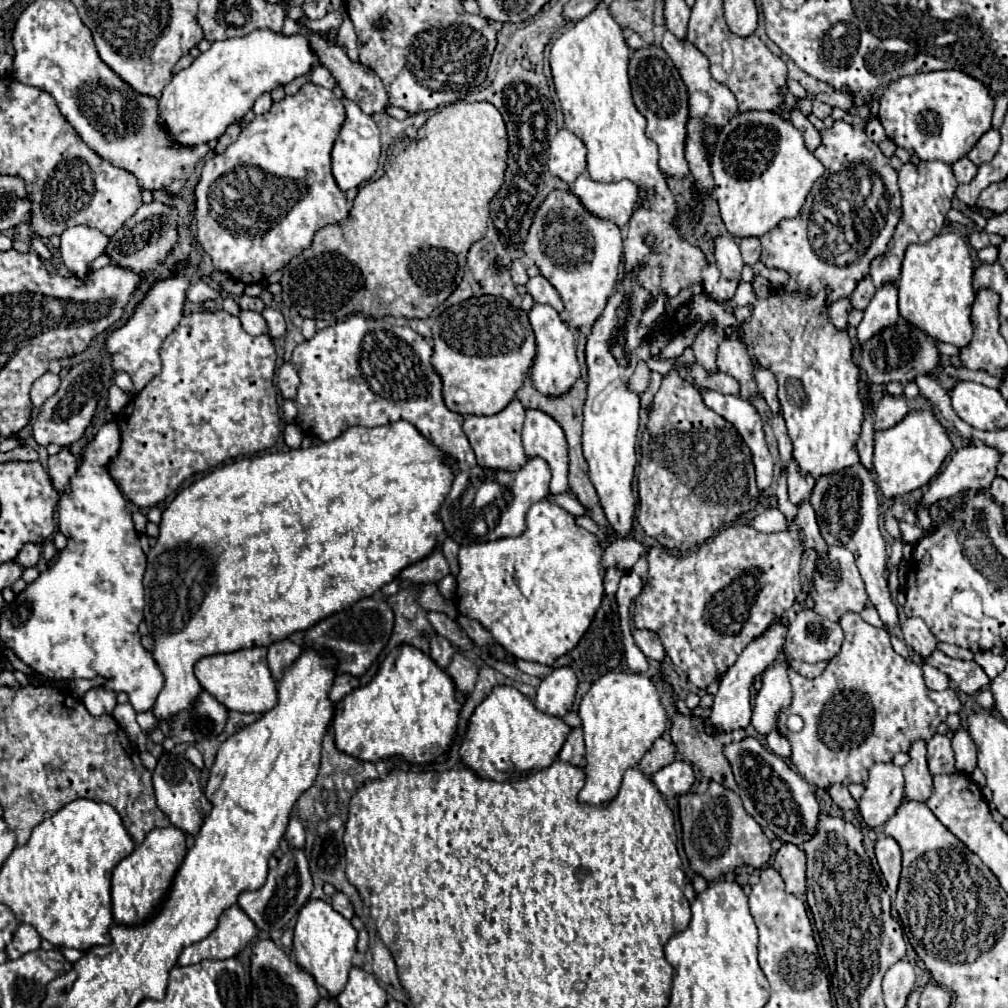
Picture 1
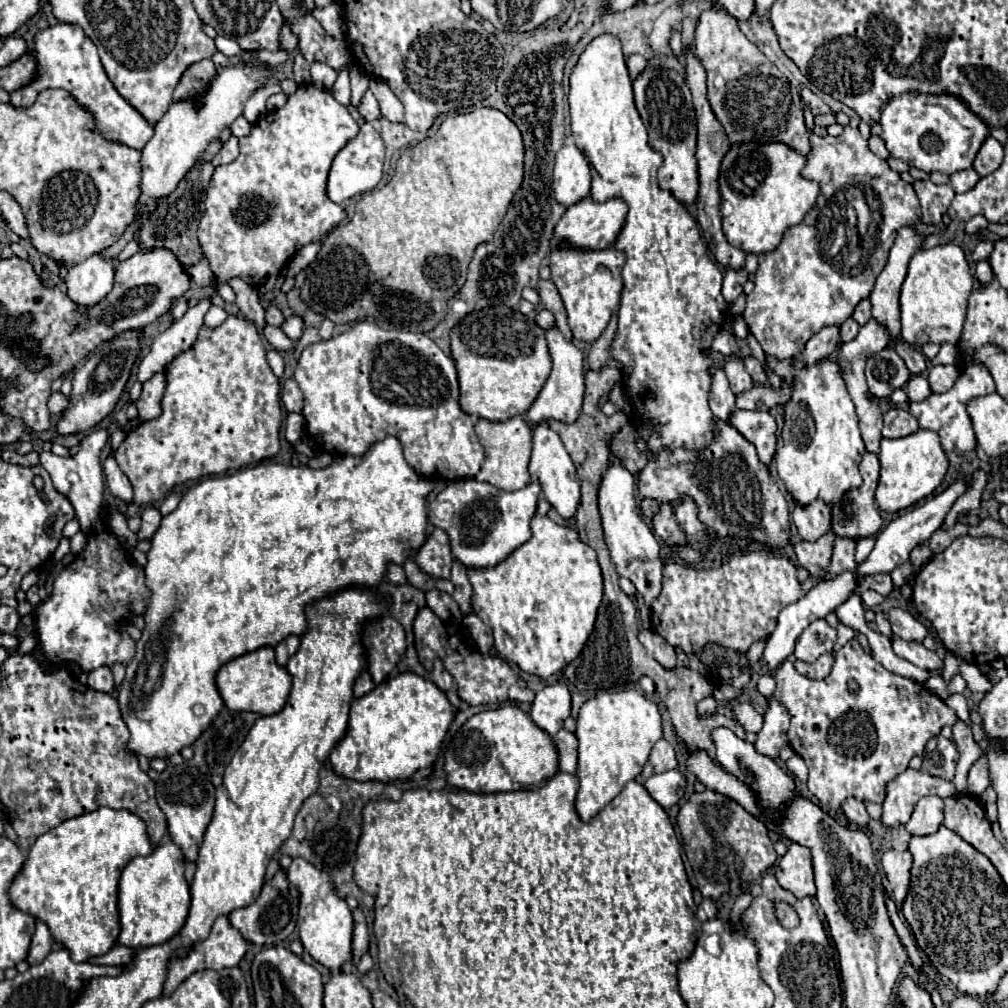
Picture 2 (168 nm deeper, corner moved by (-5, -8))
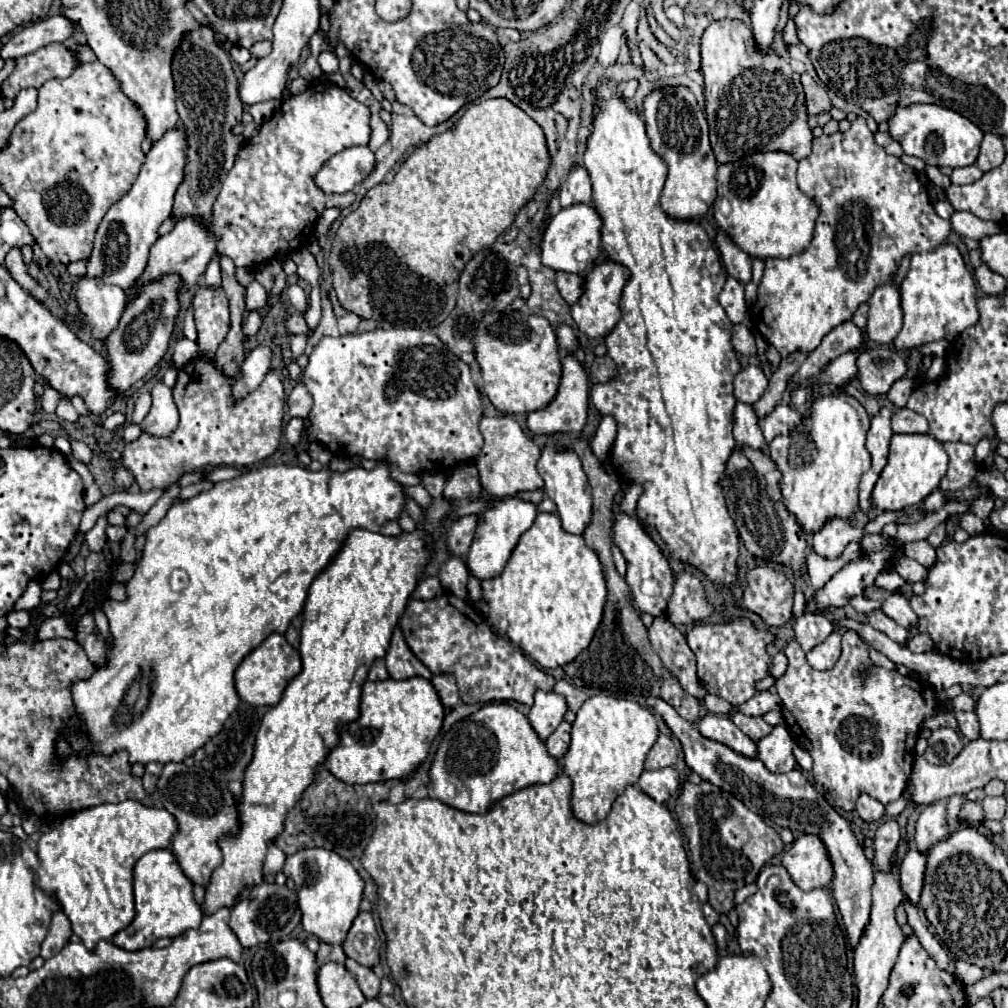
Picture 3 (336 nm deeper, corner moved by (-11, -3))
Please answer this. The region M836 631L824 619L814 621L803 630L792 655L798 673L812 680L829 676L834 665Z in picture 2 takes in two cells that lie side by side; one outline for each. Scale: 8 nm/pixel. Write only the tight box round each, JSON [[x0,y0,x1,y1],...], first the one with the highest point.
[[792,619,837,663],[793,652,834,680]]

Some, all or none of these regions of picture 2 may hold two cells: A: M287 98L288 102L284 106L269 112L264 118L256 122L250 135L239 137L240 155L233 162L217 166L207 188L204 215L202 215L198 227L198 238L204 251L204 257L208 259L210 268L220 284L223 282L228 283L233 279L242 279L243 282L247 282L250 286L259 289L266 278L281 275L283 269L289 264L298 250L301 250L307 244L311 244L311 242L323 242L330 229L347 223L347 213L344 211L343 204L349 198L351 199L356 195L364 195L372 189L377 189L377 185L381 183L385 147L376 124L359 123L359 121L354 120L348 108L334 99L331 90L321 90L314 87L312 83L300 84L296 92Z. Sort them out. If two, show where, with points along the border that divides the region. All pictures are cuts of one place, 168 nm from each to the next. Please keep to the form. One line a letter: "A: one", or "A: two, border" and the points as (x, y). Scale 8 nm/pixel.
A: two, border (361, 123), (359, 131), (335, 154), (325, 181), (325, 193), (334, 202), (342, 205)

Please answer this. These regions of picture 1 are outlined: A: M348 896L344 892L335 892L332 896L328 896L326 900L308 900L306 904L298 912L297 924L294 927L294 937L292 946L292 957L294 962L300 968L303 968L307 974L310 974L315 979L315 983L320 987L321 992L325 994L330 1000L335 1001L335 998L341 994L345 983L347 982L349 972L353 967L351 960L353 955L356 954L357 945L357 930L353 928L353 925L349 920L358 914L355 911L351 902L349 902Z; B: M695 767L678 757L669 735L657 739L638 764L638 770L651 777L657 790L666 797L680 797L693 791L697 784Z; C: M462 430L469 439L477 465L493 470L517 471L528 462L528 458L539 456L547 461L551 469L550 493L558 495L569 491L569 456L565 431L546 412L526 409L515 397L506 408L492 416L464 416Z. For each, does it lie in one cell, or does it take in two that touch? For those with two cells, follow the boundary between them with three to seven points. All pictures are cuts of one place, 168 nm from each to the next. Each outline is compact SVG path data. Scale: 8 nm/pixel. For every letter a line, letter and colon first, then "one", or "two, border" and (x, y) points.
A: two, border (326, 900), (334, 909), (349, 919)
B: two, border (678, 757), (663, 766), (651, 777)
C: two, border (526, 409), (521, 428), (521, 442), (524, 453), (528, 457)

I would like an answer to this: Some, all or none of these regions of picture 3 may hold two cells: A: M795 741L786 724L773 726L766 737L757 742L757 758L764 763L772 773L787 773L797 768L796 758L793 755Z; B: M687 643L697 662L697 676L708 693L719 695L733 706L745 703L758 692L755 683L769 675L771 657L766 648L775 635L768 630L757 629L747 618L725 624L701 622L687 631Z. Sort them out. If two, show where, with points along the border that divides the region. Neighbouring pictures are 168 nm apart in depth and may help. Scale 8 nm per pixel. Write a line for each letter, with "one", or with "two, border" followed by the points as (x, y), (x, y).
A: one
B: one

